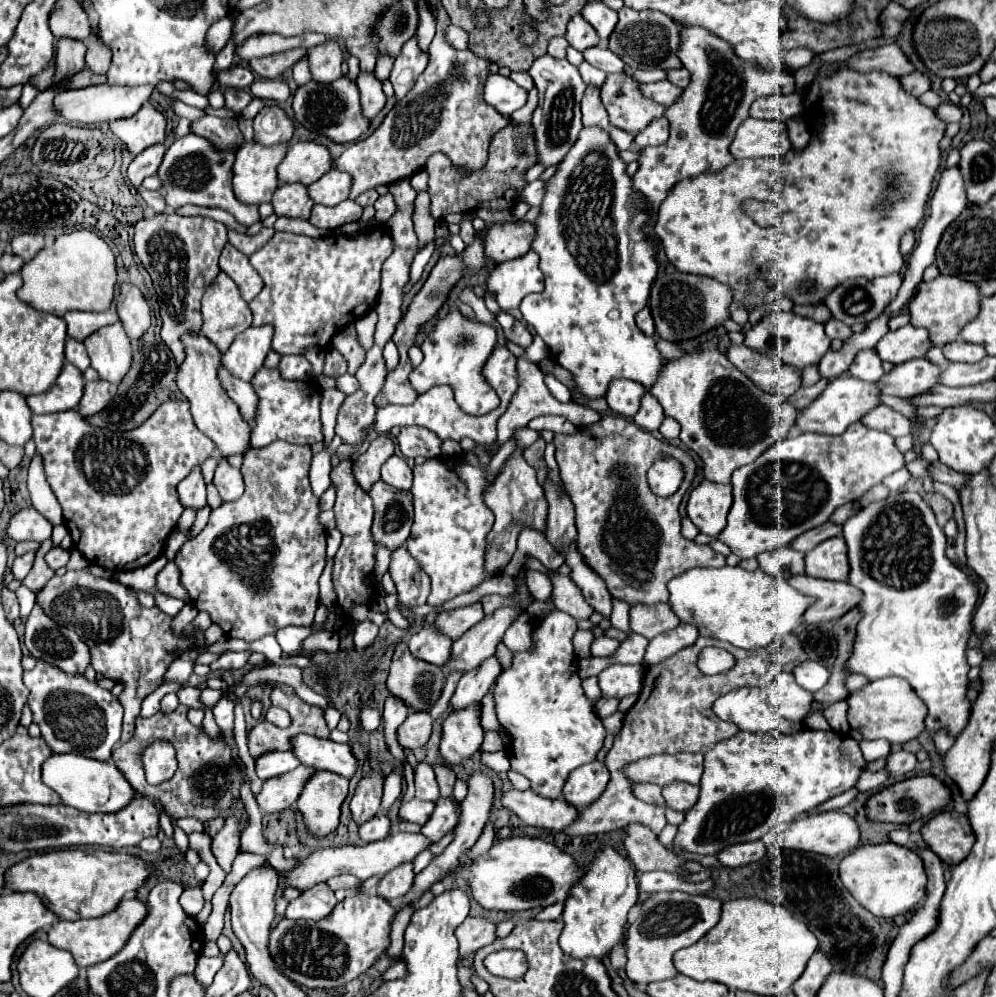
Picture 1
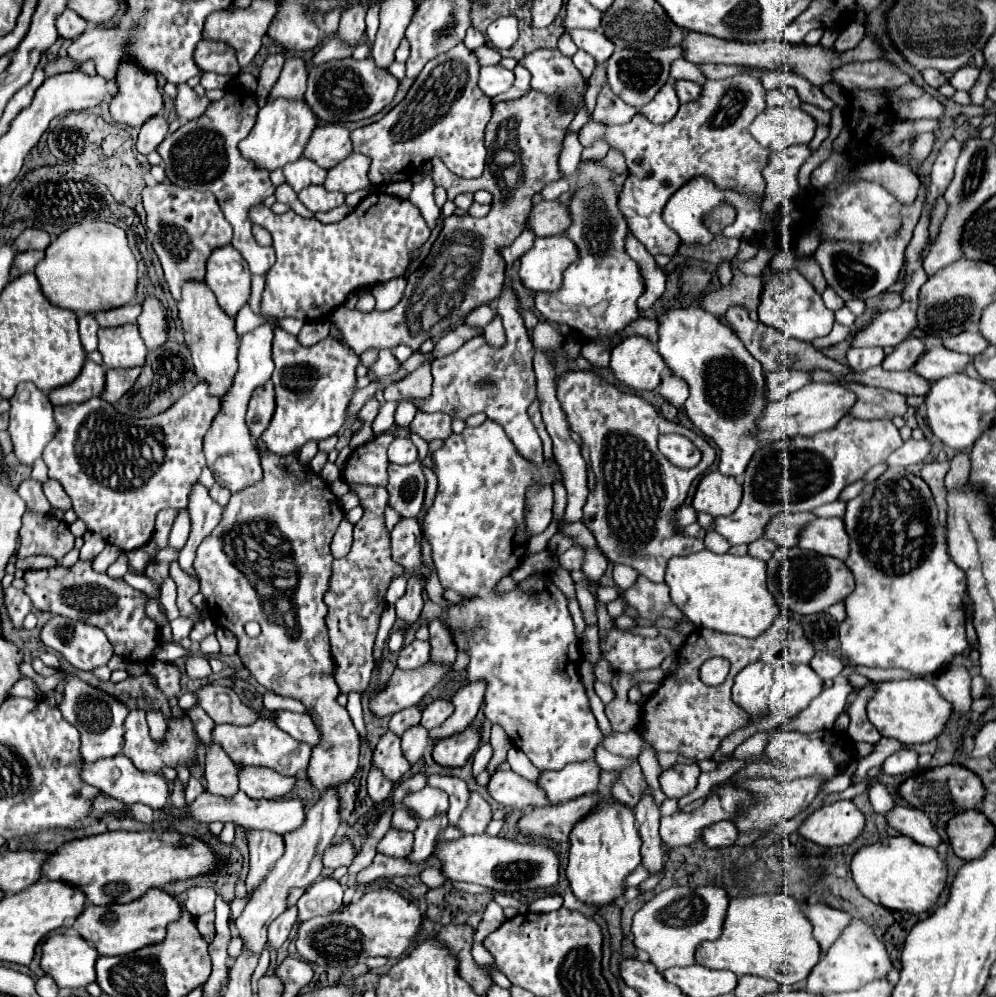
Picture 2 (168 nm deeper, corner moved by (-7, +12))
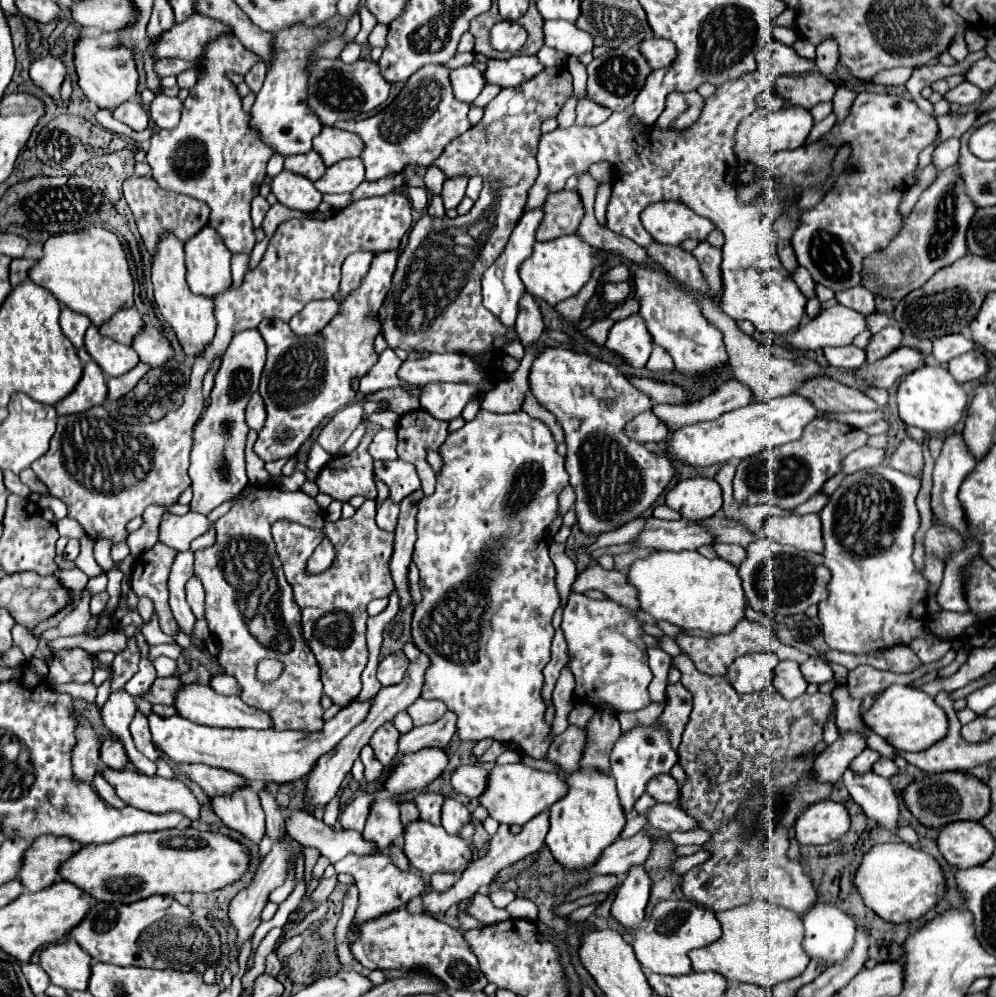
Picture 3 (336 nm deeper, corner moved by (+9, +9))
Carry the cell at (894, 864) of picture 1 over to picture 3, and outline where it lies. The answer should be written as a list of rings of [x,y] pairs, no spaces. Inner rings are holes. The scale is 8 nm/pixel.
[[[908,843],[874,845],[864,855],[854,883],[864,903],[890,923],[920,919],[946,895],[946,879],[938,861],[924,851],[912,849]]]

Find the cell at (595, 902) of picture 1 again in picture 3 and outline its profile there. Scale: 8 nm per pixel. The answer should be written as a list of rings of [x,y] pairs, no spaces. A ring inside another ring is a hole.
[[[580,767],[566,775],[566,783],[568,793],[550,807],[550,831],[546,835],[546,845],[550,847],[554,859],[566,869],[588,869],[596,863],[600,853],[618,839],[626,823],[624,809],[620,807],[610,773]]]

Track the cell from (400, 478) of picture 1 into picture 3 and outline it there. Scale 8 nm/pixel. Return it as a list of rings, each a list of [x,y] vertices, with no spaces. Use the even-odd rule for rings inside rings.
[[[380,429],[374,435],[374,439],[368,447],[368,453],[374,459],[382,459],[382,461],[398,459],[398,455],[396,455],[396,431],[394,429]]]

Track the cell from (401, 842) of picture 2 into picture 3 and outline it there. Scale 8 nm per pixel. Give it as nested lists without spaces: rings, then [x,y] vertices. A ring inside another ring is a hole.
[[[376,797],[370,807],[364,837],[386,851],[388,845],[396,841],[402,833],[404,825],[400,821],[400,805],[390,797]]]

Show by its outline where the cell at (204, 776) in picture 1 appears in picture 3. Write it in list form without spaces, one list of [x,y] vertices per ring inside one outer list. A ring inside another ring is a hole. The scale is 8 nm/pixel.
[[[116,739],[104,741],[100,747],[100,761],[110,769],[124,769],[124,765],[128,763],[128,757],[122,743]]]

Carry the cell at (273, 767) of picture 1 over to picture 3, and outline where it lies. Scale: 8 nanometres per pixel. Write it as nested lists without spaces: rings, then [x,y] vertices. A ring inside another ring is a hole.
[[[352,701],[348,707],[338,711],[336,717],[324,723],[318,733],[304,731],[252,731],[252,729],[216,729],[192,723],[180,715],[160,717],[150,713],[150,733],[156,749],[162,751],[164,757],[176,763],[204,763],[210,767],[222,767],[238,773],[244,779],[260,779],[264,783],[286,783],[296,781],[312,769],[312,763],[326,755],[342,737],[346,737],[352,727],[362,723],[370,709],[370,703]]]

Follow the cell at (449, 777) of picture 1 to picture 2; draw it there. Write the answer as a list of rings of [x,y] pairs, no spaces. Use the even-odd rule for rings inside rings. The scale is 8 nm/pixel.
[[[470,792],[468,808],[462,812],[456,828],[462,834],[482,834],[490,820],[492,820],[490,804],[478,792]]]

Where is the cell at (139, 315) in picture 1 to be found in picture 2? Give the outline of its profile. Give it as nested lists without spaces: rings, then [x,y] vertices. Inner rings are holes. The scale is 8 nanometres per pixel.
[[[148,296],[142,302],[142,312],[138,316],[140,336],[146,342],[148,350],[160,348],[166,342],[166,310],[160,300]]]

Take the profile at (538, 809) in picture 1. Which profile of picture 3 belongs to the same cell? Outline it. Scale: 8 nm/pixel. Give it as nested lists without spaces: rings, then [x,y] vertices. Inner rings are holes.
[[[466,763],[454,769],[450,783],[458,793],[464,793],[470,799],[476,799],[486,787],[486,775],[488,773],[480,763]]]

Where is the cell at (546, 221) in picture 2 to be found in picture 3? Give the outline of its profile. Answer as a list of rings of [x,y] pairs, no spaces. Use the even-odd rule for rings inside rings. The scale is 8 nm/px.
[[[576,189],[572,191],[558,191],[548,195],[544,203],[544,221],[540,223],[540,229],[536,231],[538,241],[552,241],[562,235],[576,233],[582,217],[584,217],[584,205],[580,199],[580,193]]]

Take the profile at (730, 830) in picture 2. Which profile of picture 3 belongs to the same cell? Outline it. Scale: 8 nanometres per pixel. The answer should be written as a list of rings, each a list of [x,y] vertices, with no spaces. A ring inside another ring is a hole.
[[[654,803],[654,807],[650,807],[646,811],[646,819],[654,829],[660,831],[688,831],[698,827],[696,821],[682,811],[678,805],[670,805],[670,803]]]

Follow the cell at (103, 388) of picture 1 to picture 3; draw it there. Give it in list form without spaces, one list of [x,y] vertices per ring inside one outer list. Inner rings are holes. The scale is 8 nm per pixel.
[[[140,363],[136,365],[132,371],[128,371],[126,375],[120,377],[110,377],[108,379],[108,401],[116,401],[120,397],[124,397],[128,391],[132,391],[132,387],[136,387],[136,383],[150,371],[148,365]]]

